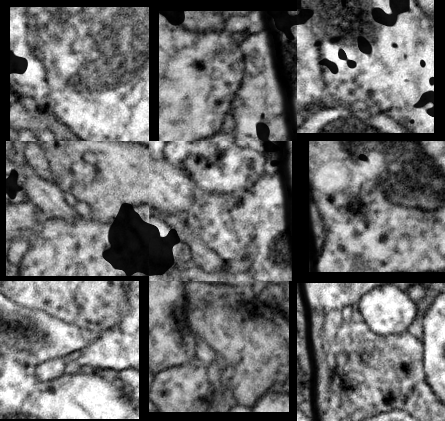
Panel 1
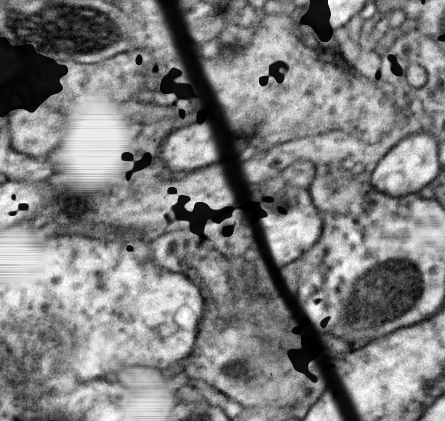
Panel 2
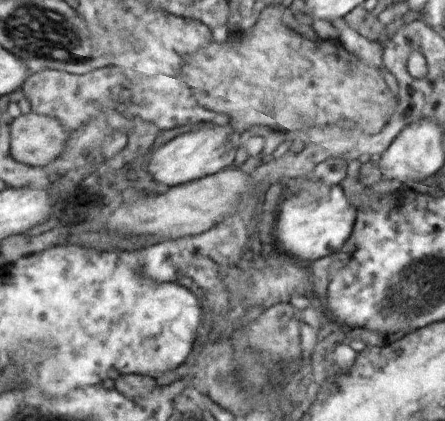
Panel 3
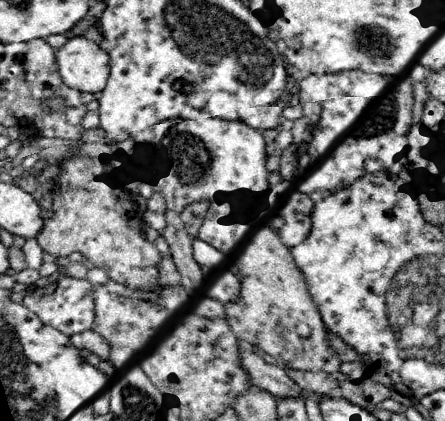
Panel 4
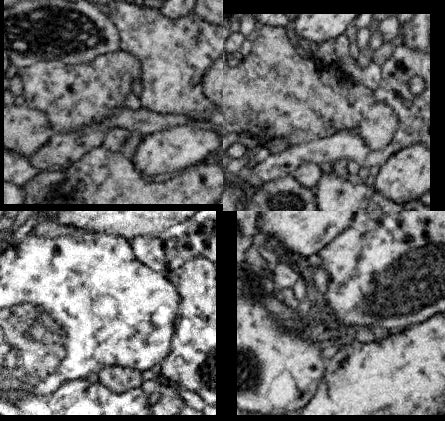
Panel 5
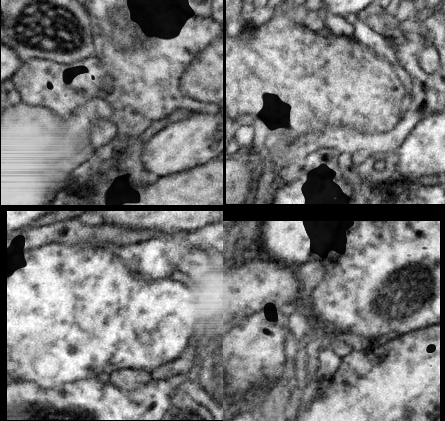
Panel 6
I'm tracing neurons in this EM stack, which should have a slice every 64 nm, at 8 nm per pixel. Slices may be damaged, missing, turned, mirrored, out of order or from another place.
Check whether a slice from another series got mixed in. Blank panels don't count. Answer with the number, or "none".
none

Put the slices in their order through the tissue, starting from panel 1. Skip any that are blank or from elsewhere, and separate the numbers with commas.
1, 4, 5, 2, 3, 6

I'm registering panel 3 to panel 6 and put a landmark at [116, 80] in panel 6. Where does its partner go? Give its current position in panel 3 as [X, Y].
[126, 90]

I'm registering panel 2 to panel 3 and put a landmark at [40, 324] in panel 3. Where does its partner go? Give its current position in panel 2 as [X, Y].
[41, 315]

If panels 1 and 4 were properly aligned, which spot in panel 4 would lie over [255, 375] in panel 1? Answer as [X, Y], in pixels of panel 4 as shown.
[68, 227]

